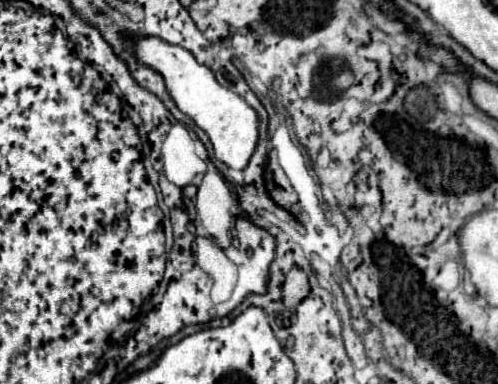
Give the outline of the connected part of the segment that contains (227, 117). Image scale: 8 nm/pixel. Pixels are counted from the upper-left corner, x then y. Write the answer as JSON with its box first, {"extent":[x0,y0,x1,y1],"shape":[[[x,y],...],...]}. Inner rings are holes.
{"extent":[131,36,259,170],"shape":[[[141,36],[133,40],[131,52],[139,64],[149,66],[163,76],[167,92],[177,104],[177,108],[189,118],[193,118],[193,122],[199,128],[203,128],[211,138],[211,144],[215,148],[215,158],[227,164],[229,168],[243,170],[257,142],[259,120],[255,110],[239,94],[221,86],[207,66],[199,64],[189,50],[177,44],[169,44],[157,36]]]}

